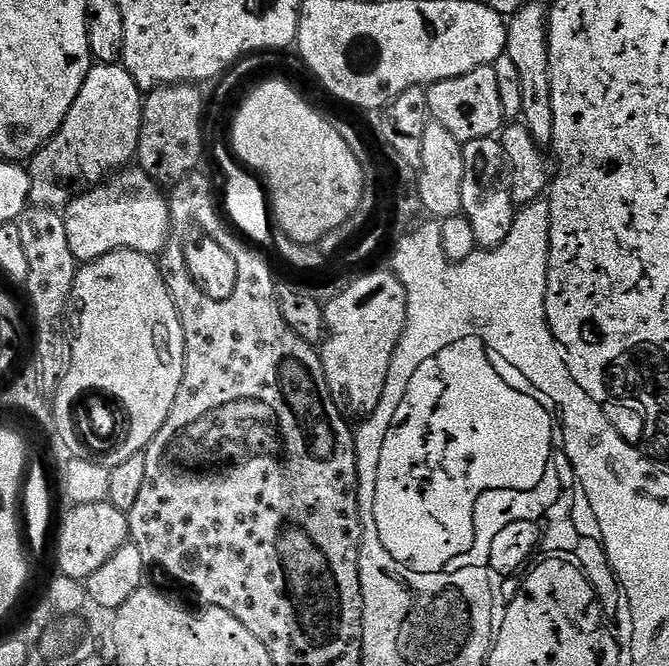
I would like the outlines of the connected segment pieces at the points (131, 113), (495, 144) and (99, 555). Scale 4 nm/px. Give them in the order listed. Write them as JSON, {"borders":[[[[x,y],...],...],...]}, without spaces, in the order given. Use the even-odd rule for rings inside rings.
{"borders":[[[[119,63],[96,64],[89,70],[86,82],[82,82],[82,90],[78,90],[78,98],[74,98],[74,106],[70,106],[62,126],[36,151],[27,165],[30,178],[29,201],[42,208],[63,209],[81,186],[95,186],[117,170],[131,165],[140,141],[140,127],[143,125],[142,90],[134,78]]],[[[487,136],[474,138],[464,145],[462,174],[462,212],[467,216],[474,238],[481,249],[497,248],[512,229],[518,208],[505,180],[506,161],[499,139]],[[504,176],[504,180],[503,180]]],[[[107,502],[78,504],[67,509],[64,521],[60,524],[60,533],[55,533],[56,564],[59,575],[69,576],[75,580],[86,582],[94,570],[100,569],[107,559],[129,543],[128,518],[125,512],[118,510]]]]}

